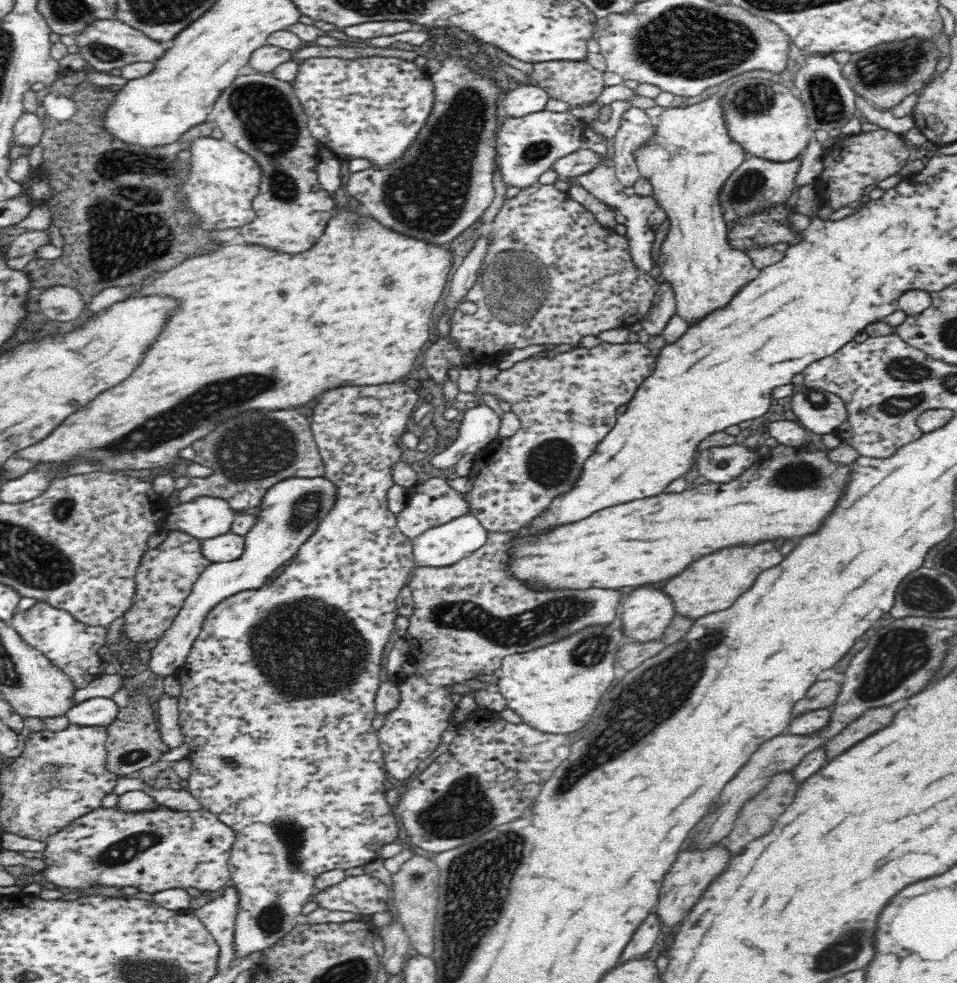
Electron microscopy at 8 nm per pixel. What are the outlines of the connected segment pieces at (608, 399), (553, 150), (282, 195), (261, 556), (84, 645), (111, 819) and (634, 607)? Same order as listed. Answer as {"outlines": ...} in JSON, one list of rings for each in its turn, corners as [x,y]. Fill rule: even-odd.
{"outlines":[[[[602,342],[596,347],[573,347],[568,352],[558,352],[552,356],[529,356],[524,360],[520,360],[513,364],[511,368],[506,370],[498,370],[498,374],[492,380],[479,380],[477,384],[476,394],[484,396],[490,394],[497,400],[511,404],[511,412],[519,416],[521,427],[512,438],[502,438],[496,440],[490,445],[487,445],[480,451],[475,453],[475,467],[469,472],[468,477],[471,480],[471,498],[470,508],[476,520],[487,531],[516,531],[525,528],[527,524],[537,515],[542,512],[550,504],[550,501],[559,494],[564,494],[576,482],[580,471],[582,470],[584,461],[594,454],[598,444],[612,430],[616,424],[617,416],[620,414],[620,408],[624,406],[633,396],[635,390],[642,384],[642,381],[652,374],[654,370],[655,359],[650,350],[645,344],[634,342],[634,344],[609,344]]],[[[547,109],[520,118],[504,118],[495,131],[496,167],[506,188],[528,188],[538,183],[538,178],[553,168],[556,161],[581,149],[582,134],[586,124],[569,110],[552,112]]],[[[270,74],[238,76],[220,93],[207,121],[220,128],[224,140],[253,155],[262,166],[260,192],[253,200],[255,219],[240,227],[244,243],[282,254],[302,254],[318,244],[339,207],[318,180],[321,144],[310,131],[294,87]]],[[[324,476],[288,478],[269,488],[257,514],[258,524],[244,536],[244,555],[232,562],[210,563],[200,573],[174,622],[151,649],[148,668],[160,676],[174,676],[177,668],[184,664],[210,610],[233,594],[258,590],[276,568],[294,559],[300,546],[314,534],[319,522],[336,504],[337,494],[337,486]]],[[[38,601],[24,611],[18,609],[6,623],[28,646],[39,650],[52,664],[64,671],[77,688],[86,688],[99,677],[103,659],[98,655],[98,650],[106,645],[107,627],[88,626],[76,620],[66,610],[58,610],[44,601]]],[[[160,804],[156,810],[124,812],[117,805],[112,808],[100,805],[46,838],[42,852],[46,868],[36,870],[36,876],[48,886],[72,888],[72,891],[90,890],[92,886],[100,884],[106,888],[120,889],[134,886],[139,892],[153,895],[171,889],[185,891],[186,888],[196,888],[199,892],[210,894],[224,886],[230,887],[229,858],[236,838],[232,827],[202,807],[198,810],[178,810]]],[[[652,586],[630,591],[622,601],[622,608],[624,639],[640,644],[660,639],[676,616],[671,598]]]]}

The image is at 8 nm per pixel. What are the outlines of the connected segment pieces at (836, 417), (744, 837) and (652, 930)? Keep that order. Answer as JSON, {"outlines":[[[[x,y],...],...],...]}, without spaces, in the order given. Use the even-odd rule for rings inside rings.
{"outlines":[[[[800,386],[790,401],[793,413],[816,437],[835,432],[849,417],[840,396],[816,387]]],[[[790,772],[778,774],[771,779],[766,788],[744,804],[736,820],[734,830],[728,834],[728,838],[724,838],[721,842],[721,845],[727,850],[730,858],[740,856],[742,852],[746,852],[746,846],[750,842],[754,842],[756,837],[764,836],[771,831],[771,828],[784,813],[786,807],[793,802],[798,789],[799,785],[794,781],[794,777],[792,777]]],[[[654,910],[638,925],[628,944],[624,947],[617,966],[622,966],[630,962],[632,958],[643,955],[648,952],[660,932],[662,926],[659,924],[659,918],[655,915]]]]}

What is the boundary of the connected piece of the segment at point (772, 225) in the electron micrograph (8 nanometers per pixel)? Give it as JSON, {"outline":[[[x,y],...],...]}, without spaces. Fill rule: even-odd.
{"outline":[[[782,204],[777,208],[771,209],[768,214],[760,214],[748,219],[748,222],[738,222],[734,232],[729,234],[728,238],[735,247],[745,252],[752,243],[758,245],[769,245],[780,241],[788,241],[794,245],[799,241],[802,234],[794,234],[789,226],[785,224],[785,218],[793,209],[786,209]]]}

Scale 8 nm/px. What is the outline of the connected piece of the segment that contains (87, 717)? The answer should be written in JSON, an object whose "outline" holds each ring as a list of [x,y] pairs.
{"outline":[[[89,697],[64,715],[72,726],[108,727],[118,718],[120,710],[120,705],[112,697]]]}

